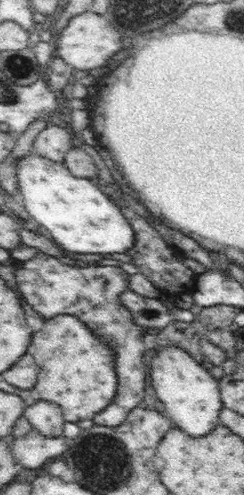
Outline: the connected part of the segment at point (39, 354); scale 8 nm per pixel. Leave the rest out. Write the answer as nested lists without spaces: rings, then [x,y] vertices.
[[[71,315],[55,316],[57,322],[43,332],[35,334],[31,354],[39,366],[39,378],[35,390],[41,400],[55,402],[63,408],[66,422],[77,423],[93,418],[101,412],[117,390],[115,360],[107,346],[89,330],[89,327]]]

